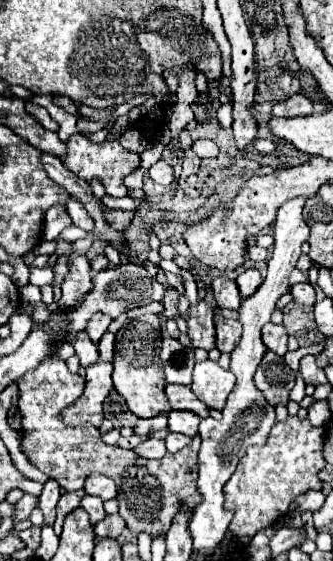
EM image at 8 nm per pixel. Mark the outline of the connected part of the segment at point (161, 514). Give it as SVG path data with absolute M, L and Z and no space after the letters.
M47 357L35 371L25 373L17 379L19 385L19 413L21 413L21 451L27 455L29 463L43 471L47 477L55 479L65 491L77 491L91 473L109 475L119 489L119 515L125 519L127 527L135 533L147 531L151 535L165 533L179 507L193 511L201 501L195 487L197 483L197 453L201 439L195 437L191 445L177 453L167 453L159 459L139 457L133 449L111 447L101 441L101 433L89 423L69 427L63 423L61 411L71 407L83 393L85 379L77 373L73 375L63 361Z

